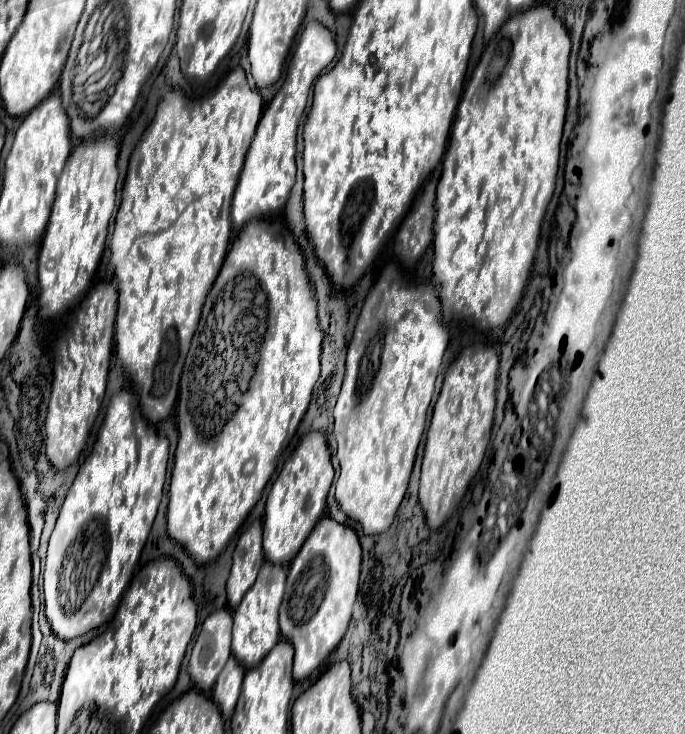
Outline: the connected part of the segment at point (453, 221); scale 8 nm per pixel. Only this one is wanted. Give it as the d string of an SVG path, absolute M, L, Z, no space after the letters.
M536 5L528 11L516 13L504 27L500 29L498 37L494 37L492 45L488 45L490 55L482 55L480 63L476 65L464 95L460 99L460 105L456 109L456 119L450 131L450 143L448 151L442 161L442 177L438 181L438 193L436 193L436 235L434 235L434 279L440 283L440 301L442 301L442 313L444 319L450 321L456 313L466 313L476 319L480 319L486 327L502 327L514 307L518 305L522 291L528 281L528 273L534 261L538 235L540 235L540 223L544 217L544 211L550 203L550 197L554 193L556 173L558 173L558 155L560 155L560 139L562 139L562 127L564 127L564 115L566 115L566 99L568 99L568 55L570 55L570 37L562 21L554 15L554 11L548 5Z

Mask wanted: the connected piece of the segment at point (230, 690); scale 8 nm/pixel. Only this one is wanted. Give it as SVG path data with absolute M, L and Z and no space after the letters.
M230 657L228 663L224 665L224 671L218 675L218 681L212 693L212 699L220 707L224 717L230 717L234 713L234 707L240 695L242 677L244 677L244 667L234 657Z

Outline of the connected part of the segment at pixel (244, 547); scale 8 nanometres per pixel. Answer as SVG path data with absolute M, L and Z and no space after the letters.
M254 521L238 539L234 555L232 555L232 569L226 583L228 593L228 607L236 609L244 593L252 587L260 565L264 563L262 553L262 521Z

